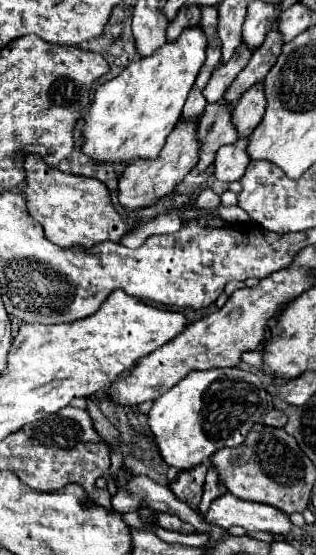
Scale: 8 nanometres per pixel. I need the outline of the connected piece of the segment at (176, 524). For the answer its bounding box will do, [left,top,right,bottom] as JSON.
[157,512,195,534]

